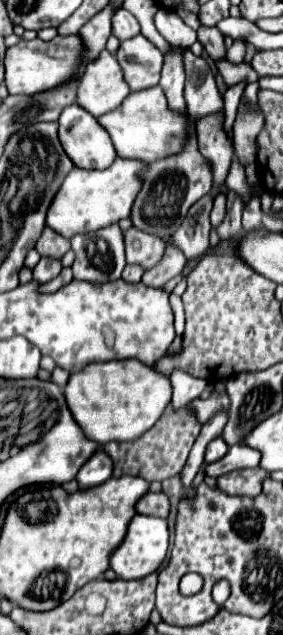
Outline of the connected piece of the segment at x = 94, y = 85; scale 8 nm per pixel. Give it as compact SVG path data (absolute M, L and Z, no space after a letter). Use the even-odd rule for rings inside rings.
M103 50L93 62L87 64L77 88L77 102L99 118L105 112L115 110L129 92L131 90L123 80L123 70L119 68L115 54Z

